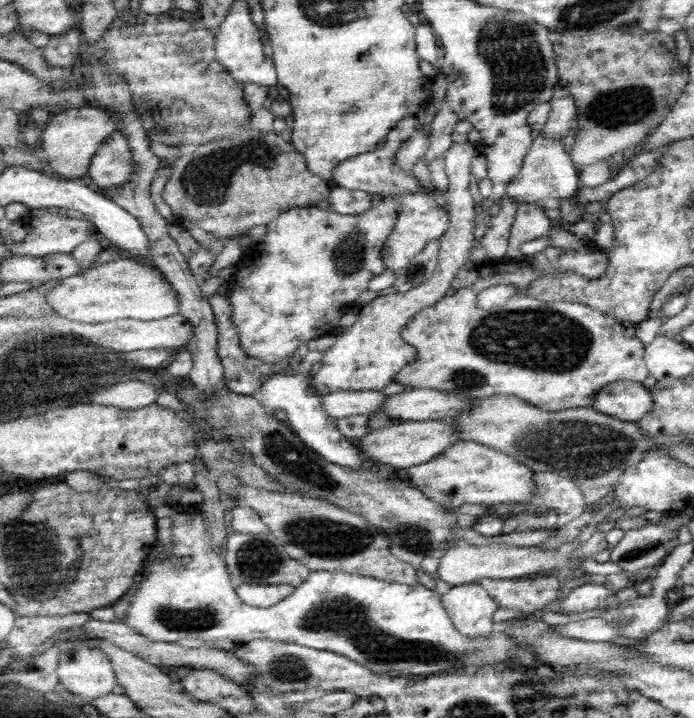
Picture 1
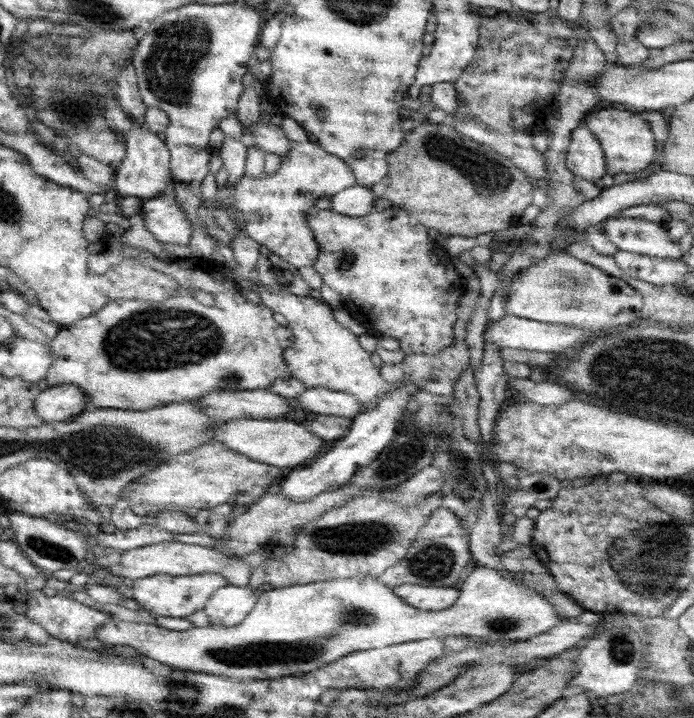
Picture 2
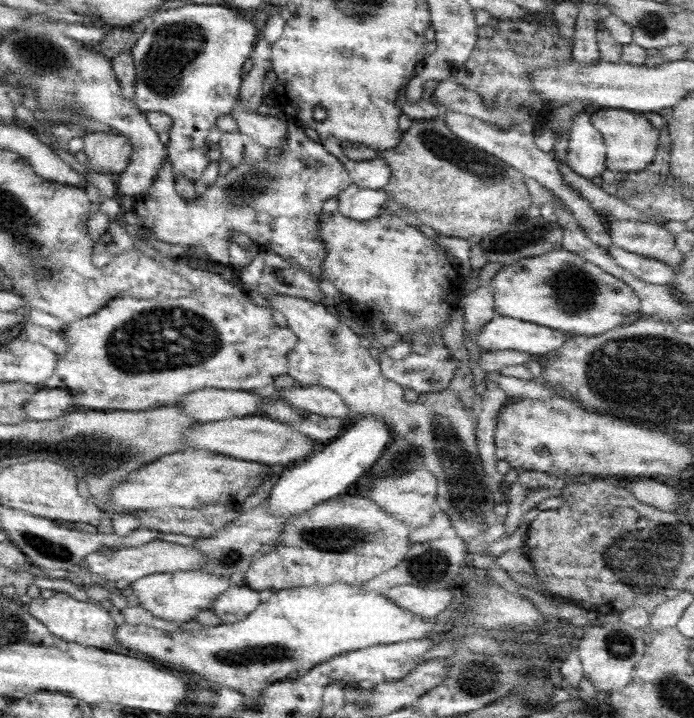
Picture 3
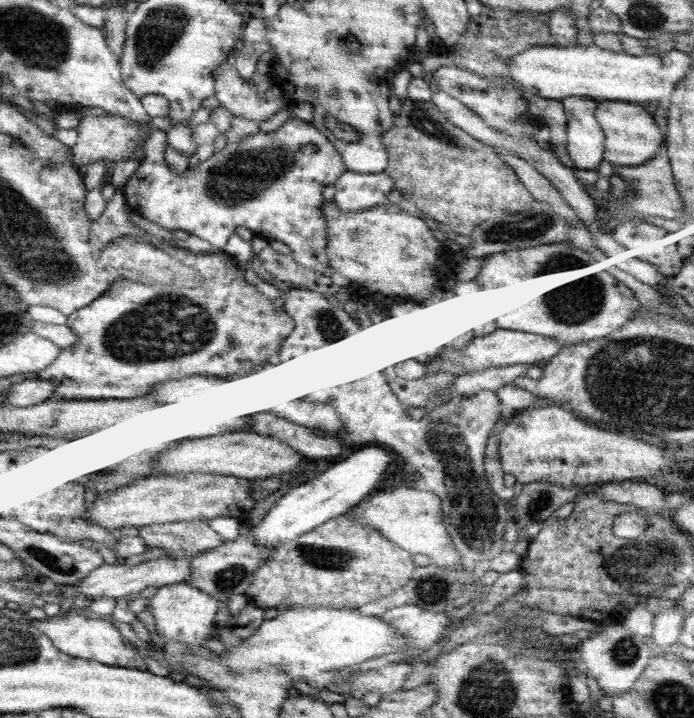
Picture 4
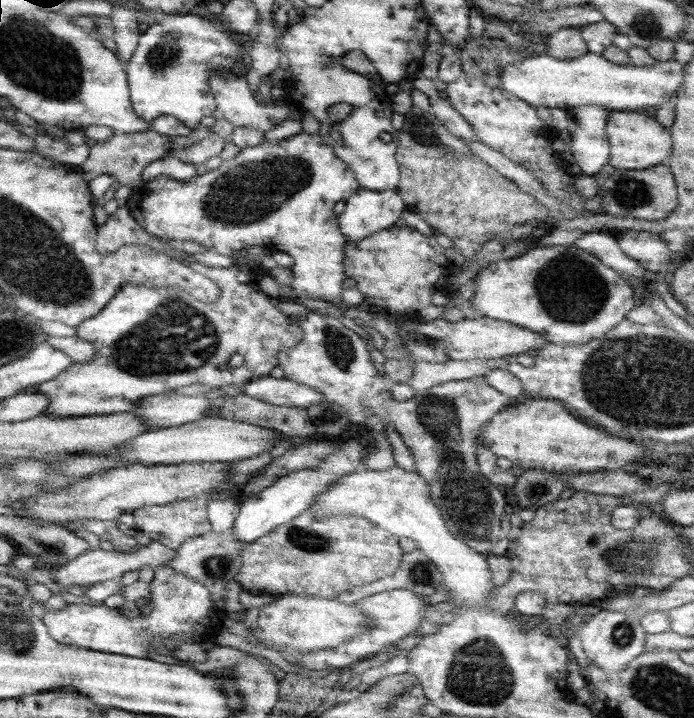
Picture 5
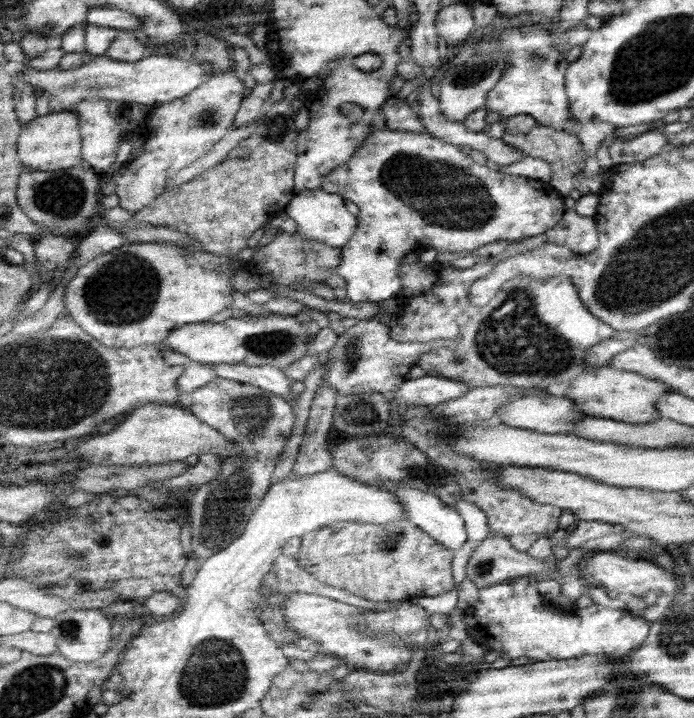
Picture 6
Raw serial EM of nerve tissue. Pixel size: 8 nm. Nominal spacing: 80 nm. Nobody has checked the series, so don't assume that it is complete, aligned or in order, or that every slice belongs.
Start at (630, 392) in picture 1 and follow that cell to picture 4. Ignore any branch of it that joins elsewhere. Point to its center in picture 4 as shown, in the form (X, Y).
(31, 392)

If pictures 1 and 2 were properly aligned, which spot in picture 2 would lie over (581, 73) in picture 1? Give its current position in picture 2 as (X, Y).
(112, 73)

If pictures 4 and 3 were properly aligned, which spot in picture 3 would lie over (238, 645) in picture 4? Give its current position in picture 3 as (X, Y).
(232, 631)

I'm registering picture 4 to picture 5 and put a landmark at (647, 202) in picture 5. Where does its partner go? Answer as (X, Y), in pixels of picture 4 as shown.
(646, 200)

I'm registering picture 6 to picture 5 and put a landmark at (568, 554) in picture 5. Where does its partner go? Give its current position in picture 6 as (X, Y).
(125, 554)

